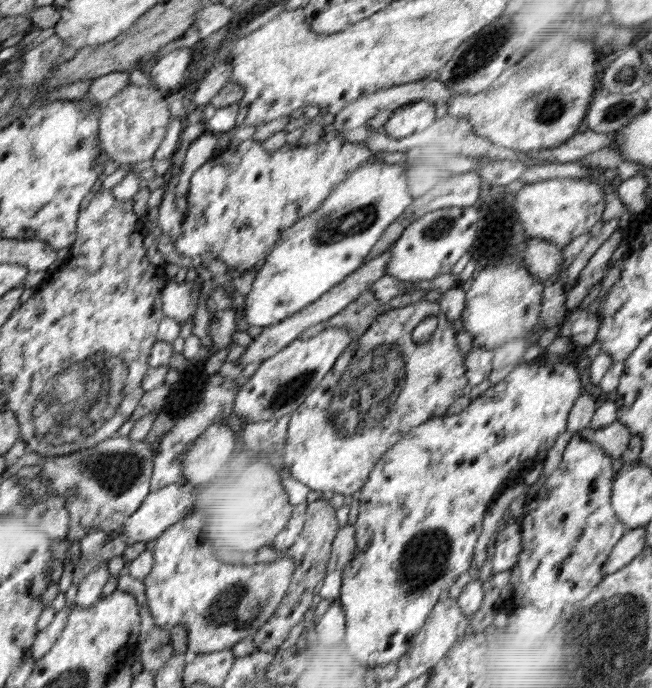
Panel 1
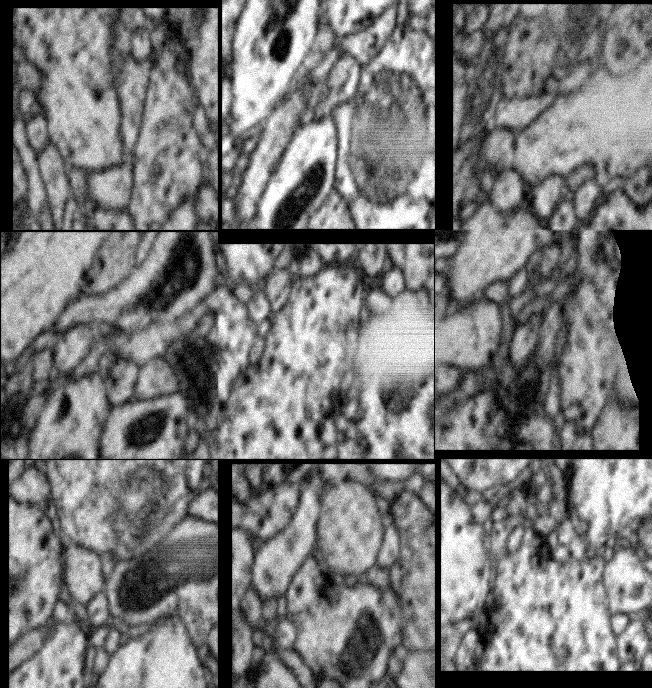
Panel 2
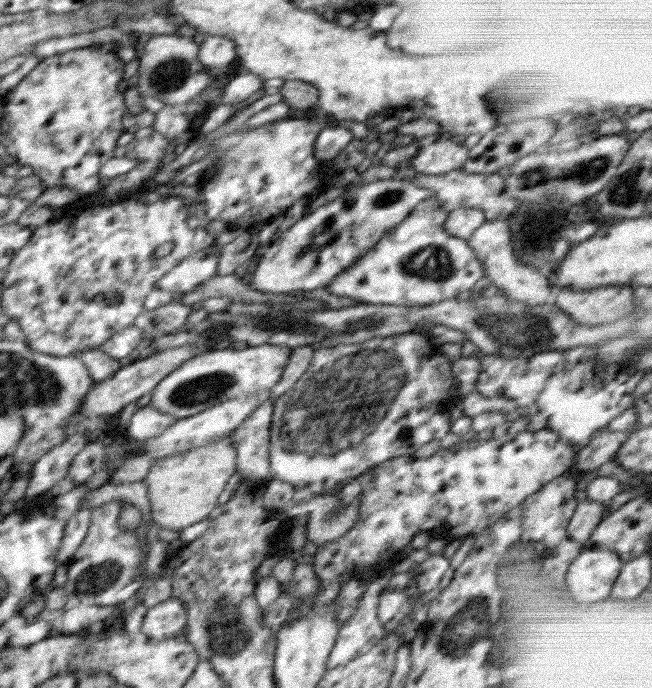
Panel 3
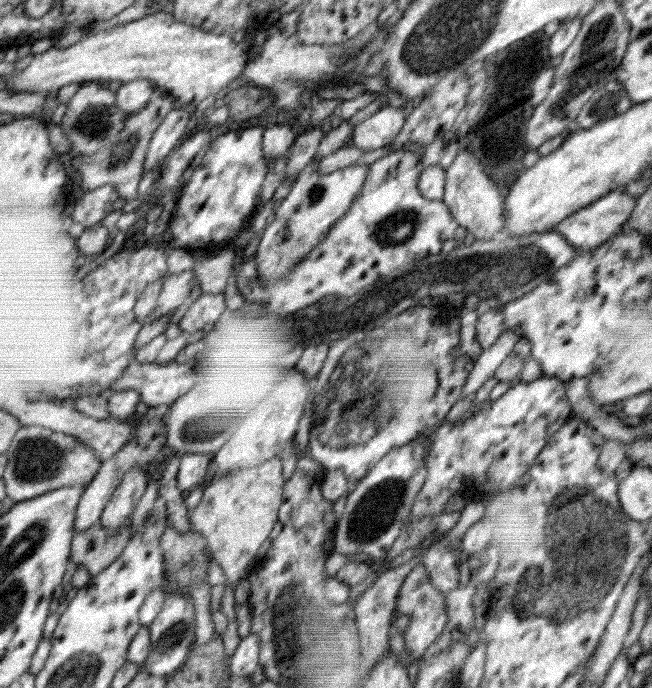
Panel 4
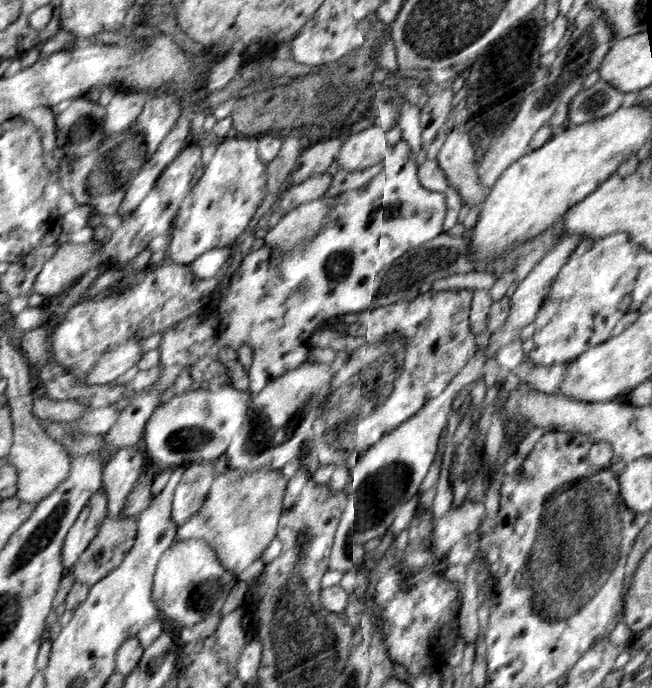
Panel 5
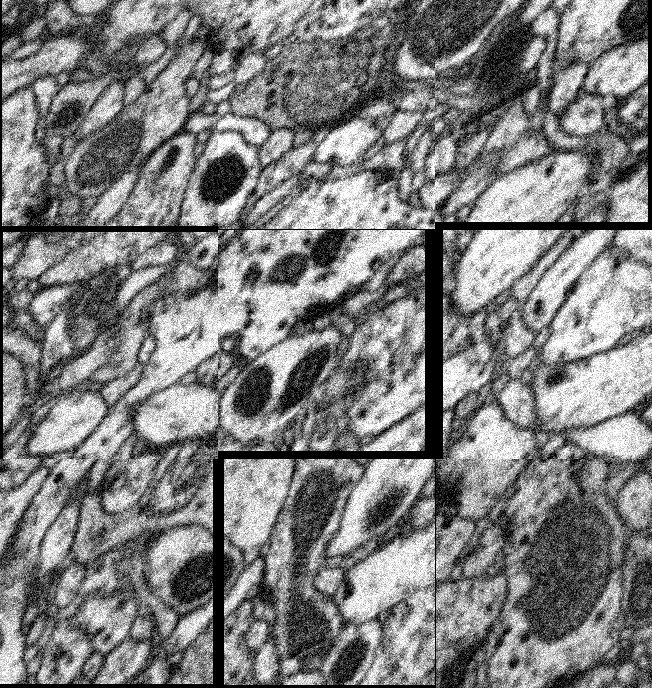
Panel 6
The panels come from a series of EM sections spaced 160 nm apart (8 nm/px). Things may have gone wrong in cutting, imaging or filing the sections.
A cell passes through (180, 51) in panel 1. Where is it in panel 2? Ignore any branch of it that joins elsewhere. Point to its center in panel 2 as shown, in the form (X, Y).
(509, 192)

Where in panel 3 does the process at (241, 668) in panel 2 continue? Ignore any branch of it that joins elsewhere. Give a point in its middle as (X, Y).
(56, 463)

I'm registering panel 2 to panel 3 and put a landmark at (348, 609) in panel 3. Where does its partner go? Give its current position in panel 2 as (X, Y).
(101, 76)

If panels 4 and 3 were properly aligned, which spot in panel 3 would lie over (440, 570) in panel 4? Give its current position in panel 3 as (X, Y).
(379, 589)

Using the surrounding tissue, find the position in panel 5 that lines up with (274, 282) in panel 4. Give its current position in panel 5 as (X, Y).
(275, 295)

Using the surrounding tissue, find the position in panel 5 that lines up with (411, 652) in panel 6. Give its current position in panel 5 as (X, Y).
(403, 642)

